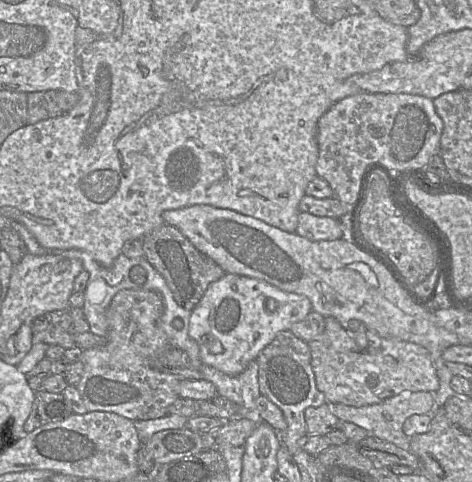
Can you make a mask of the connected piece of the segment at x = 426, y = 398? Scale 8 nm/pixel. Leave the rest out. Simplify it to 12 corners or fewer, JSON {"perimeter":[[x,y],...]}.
{"perimeter":[[403,391],[353,407],[331,404],[341,422],[409,449],[403,423],[435,410],[434,393]]}

